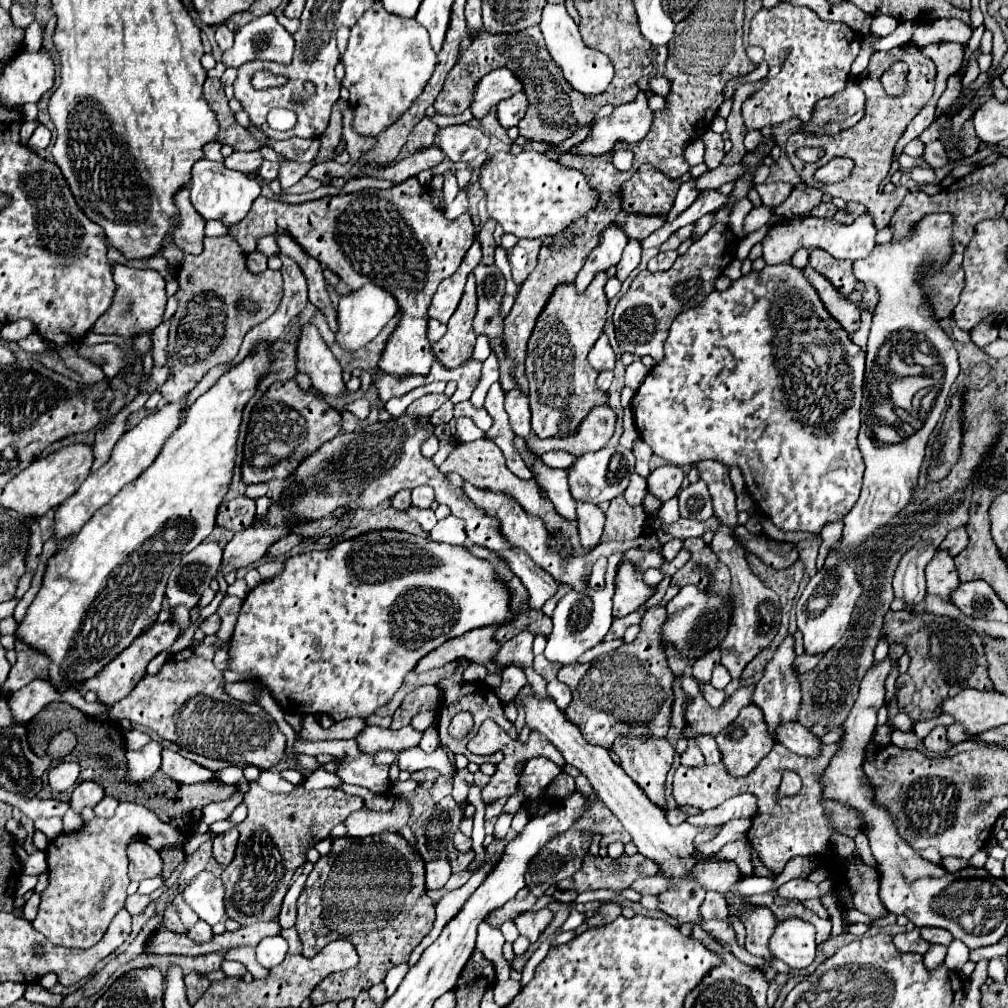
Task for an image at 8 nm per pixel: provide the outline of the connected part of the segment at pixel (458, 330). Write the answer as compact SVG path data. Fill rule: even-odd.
M473 273L467 279L463 299L453 313L453 317L447 323L447 333L433 345L437 361L447 367L455 369L463 361L471 359L473 345L475 345L475 333L473 333L473 317L477 309L477 297L475 297L475 277Z

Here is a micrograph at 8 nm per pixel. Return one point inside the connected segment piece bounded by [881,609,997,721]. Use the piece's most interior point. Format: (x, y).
(946, 656)

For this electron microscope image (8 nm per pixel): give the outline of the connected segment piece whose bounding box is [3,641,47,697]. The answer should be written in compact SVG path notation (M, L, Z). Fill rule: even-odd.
M21 641L15 643L15 651L17 651L17 663L11 667L11 673L5 681L5 689L3 689L5 697L9 697L9 693L23 687L31 679L43 679L47 671L47 659L41 653L29 649Z

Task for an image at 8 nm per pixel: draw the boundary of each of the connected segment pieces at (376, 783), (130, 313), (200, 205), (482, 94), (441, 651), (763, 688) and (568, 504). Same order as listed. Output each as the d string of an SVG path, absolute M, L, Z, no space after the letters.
M361 753L357 759L351 761L335 761L337 763L337 777L343 783L359 785L369 789L373 795L385 795L389 791L389 777L387 765L377 765L373 755Z
M123 265L113 267L113 281L117 285L115 297L111 301L111 309L103 313L91 327L91 333L105 333L105 335L119 335L119 337L135 337L139 333L153 331L157 325L163 323L163 313L167 305L165 295L165 279L157 271L141 271L129 269Z
M201 159L193 165L193 179L191 179L191 203L197 213L205 221L221 221L223 225L231 227L239 223L251 209L251 203L259 197L261 185L241 171L231 171L223 163L215 163L209 159Z
M511 69L491 71L481 79L481 83L475 89L473 103L471 103L473 117L477 121L483 119L491 107L495 107L499 101L509 99L519 91L523 91L523 85L519 85L519 79L511 73Z
M483 627L483 629L473 629L471 633L459 635L451 641L445 641L439 645L439 649L433 649L415 665L415 673L423 673L435 667L443 667L449 661L455 661L459 657L471 657L475 661L487 661L493 653L499 651L499 643L493 639L495 631L499 627Z
M789 635L789 637L779 645L779 649L775 651L773 661L767 665L763 677L757 681L755 691L753 691L751 703L759 705L759 709L763 711L765 721L767 721L767 725L769 725L769 733L775 733L775 727L777 727L781 721L795 721L795 715L797 715L797 711L799 711L801 693L799 693L799 679L797 679L797 675L795 675L793 669L791 669L793 659L795 659L793 637Z
M537 457L533 473L535 473L537 481L541 483L541 487L549 493L549 501L553 503L555 511L561 517L565 517L567 521L577 521L575 499L571 497L569 485L567 485L567 471L563 471L563 469L549 469Z

